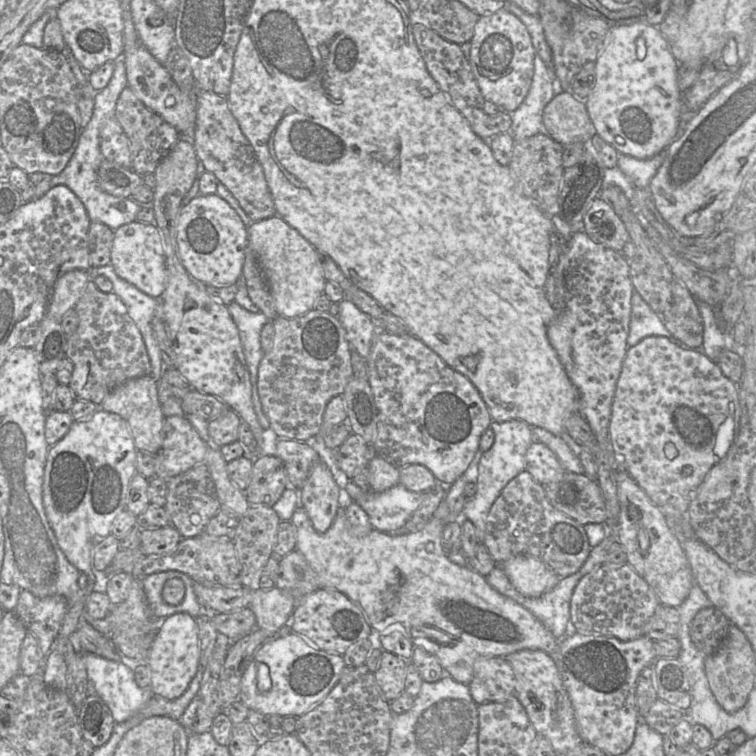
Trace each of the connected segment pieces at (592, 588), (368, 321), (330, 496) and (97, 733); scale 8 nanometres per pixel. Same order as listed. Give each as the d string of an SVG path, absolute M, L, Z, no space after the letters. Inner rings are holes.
M603 563L584 575L574 589L570 604L571 628L582 634L633 640L643 636L645 625L660 604L654 590L629 563Z
M348 299L338 302L338 308L337 317L346 332L348 342L357 353L367 358L374 335L386 330Z
M319 460L299 490L299 505L305 509L317 532L324 533L332 525L340 507L339 496L340 489L330 469Z
M98 695L87 696L84 699L79 709L78 722L83 739L89 741L94 748L109 740L115 724L110 709Z

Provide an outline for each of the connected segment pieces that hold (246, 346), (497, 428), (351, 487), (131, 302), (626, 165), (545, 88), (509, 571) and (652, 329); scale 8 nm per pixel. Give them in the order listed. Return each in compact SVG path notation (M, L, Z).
M233 301L227 306L229 313L235 322L240 340L242 343L244 356L250 373L252 385L252 403L257 415L259 424L265 430L270 427L270 422L263 412L258 394L258 370L260 362L264 356L261 348L260 335L263 326L269 321L264 313L252 313Z
M518 419L504 422L492 422L490 428L494 432L494 443L491 448L481 454L477 470L477 492L464 504L463 518L470 520L476 529L480 543L483 543L489 511L510 480L526 468L526 452L532 443L532 427Z
M349 481L346 491L352 501L358 503L368 514L374 529L381 532L397 532L405 527L407 531L420 530L409 522L412 514L424 499L424 493L412 492L401 484L380 492L363 490Z
M110 263L90 268L90 279L99 275L106 276L112 282L113 292L126 305L130 317L141 332L151 363L151 375L158 382L164 372L164 365L151 326L151 321L156 315L158 300L120 278Z
M667 149L647 159L638 159L619 153L617 167L622 170L635 188L648 188L666 156Z
M535 53L532 84L524 101L511 113L510 133L515 140L546 133L543 112L557 92L559 89L554 71L549 70L541 57Z
M517 555L505 561L501 566L513 587L526 597L536 598L552 590L560 577L543 561L531 555Z
M635 291L631 299L630 326L627 338L628 347L635 346L649 336L665 337L673 344L688 349L667 330L662 317L654 312L640 294Z

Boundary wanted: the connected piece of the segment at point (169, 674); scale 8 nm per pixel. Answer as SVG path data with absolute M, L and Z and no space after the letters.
M176 613L159 623L146 663L151 670L150 690L154 696L173 700L189 686L199 667L199 639L196 618L188 613Z

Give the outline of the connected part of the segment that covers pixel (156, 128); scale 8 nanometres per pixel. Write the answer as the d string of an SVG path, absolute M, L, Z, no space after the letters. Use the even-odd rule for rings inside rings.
M129 86L123 89L118 98L115 118L131 144L131 169L142 176L154 173L161 160L182 136L174 126L166 122L159 114L147 108Z

